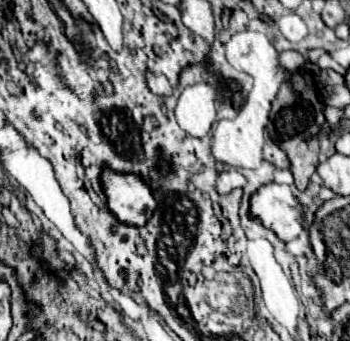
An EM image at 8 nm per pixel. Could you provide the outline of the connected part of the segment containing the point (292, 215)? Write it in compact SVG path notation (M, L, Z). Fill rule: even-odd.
M268 183L250 199L250 213L282 241L298 239L304 229L306 207L292 195L288 185Z

